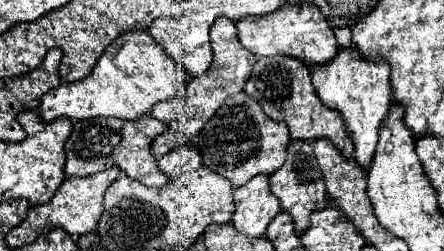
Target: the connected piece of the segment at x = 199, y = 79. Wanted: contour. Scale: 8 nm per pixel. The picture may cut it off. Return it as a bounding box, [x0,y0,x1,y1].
[152,16,256,158]

